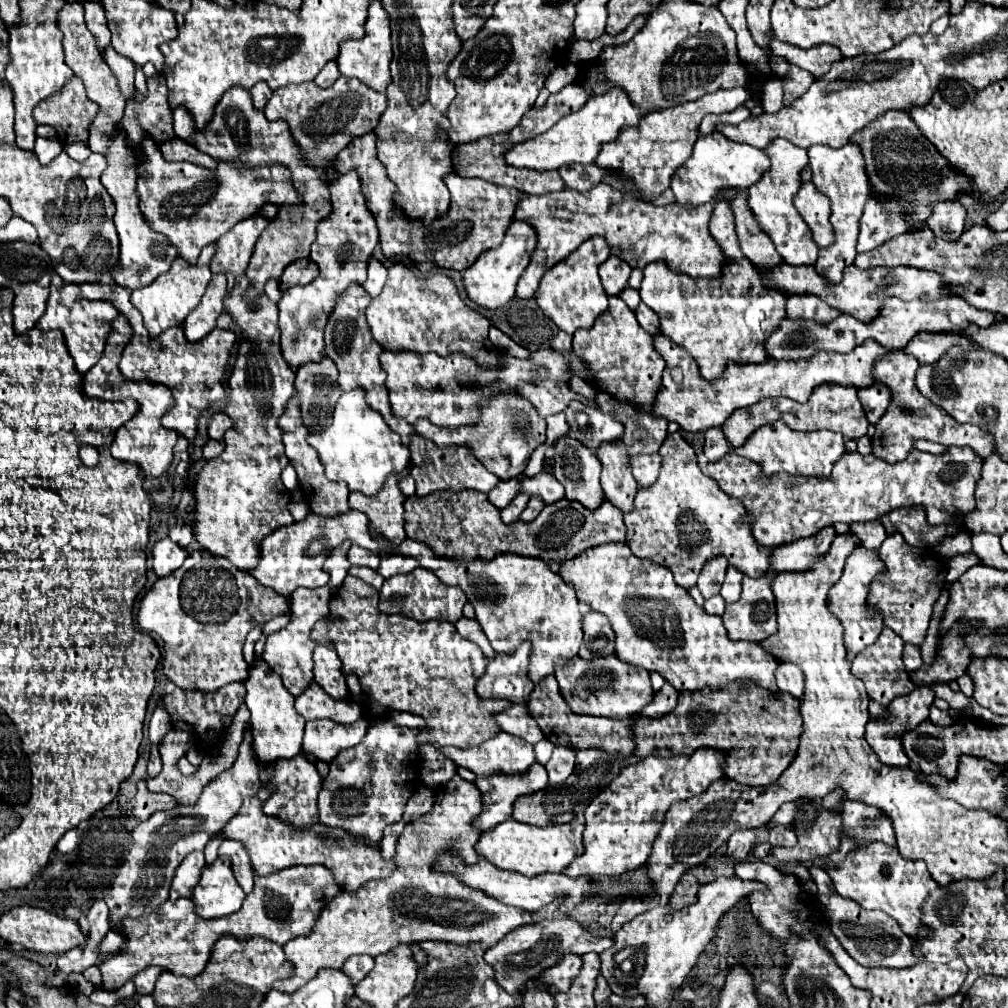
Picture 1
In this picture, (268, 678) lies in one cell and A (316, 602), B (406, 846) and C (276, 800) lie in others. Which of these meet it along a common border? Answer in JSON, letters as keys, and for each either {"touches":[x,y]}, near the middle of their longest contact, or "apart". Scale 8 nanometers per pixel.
{"A":{"touches":[278,678]},"B":"apart","C":{"touches":[288,758]}}

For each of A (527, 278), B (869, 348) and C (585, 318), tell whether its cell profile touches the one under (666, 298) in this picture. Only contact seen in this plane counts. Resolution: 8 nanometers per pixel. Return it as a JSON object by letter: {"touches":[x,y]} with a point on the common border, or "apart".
{"A":{"touches":[685,272]},"B":{"touches":[696,363]},"C":"apart"}

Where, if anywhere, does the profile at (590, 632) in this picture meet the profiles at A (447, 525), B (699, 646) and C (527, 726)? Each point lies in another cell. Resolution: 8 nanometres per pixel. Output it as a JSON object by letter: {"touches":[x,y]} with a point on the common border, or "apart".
{"A":"apart","B":{"touches":[610,626]},"C":"apart"}

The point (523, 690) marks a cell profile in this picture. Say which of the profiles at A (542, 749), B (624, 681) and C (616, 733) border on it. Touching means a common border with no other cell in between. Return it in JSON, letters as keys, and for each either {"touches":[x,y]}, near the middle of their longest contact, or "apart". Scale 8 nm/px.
{"A":"apart","B":"apart","C":{"touches":[529,695]}}

